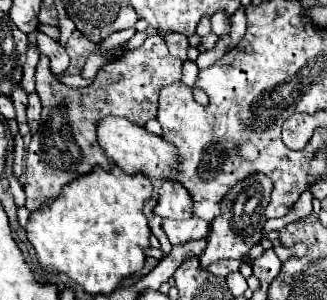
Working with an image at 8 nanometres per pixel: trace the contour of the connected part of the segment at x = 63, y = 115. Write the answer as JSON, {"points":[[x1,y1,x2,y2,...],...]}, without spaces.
{"points":[[154,34,148,36,144,40,142,46,128,50,122,58,108,62,106,66,102,66,96,74,96,78,92,80,90,86,86,88,70,88,64,86,48,68,48,58,42,56,36,68,36,92,40,96,42,102,42,118,40,118,40,126,36,130,36,134,32,136,32,142,26,150,26,208,28,212,36,212,40,206,44,206,46,202,56,200,62,194,62,188,86,174,90,174,96,166,104,168,104,170,112,170,116,168,114,162,110,162,110,158,106,158,106,152,98,146,98,138,96,138,96,122,106,118,106,116,122,116,128,118,130,122,144,126,150,118,156,118,156,110,158,110,158,94,164,86,178,82,182,76,182,60,172,56,166,50,166,42]]}

